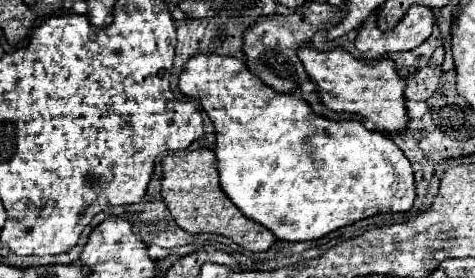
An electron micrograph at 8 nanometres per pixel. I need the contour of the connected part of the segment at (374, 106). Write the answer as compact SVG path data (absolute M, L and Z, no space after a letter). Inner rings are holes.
M302 47L298 51L298 57L304 63L310 79L318 85L320 99L328 109L356 113L386 135L394 135L400 133L400 129L402 131L406 129L410 121L406 111L406 97L404 97L406 79L398 73L398 67L392 59L362 63L342 47L336 47L326 53L316 51L312 47Z

